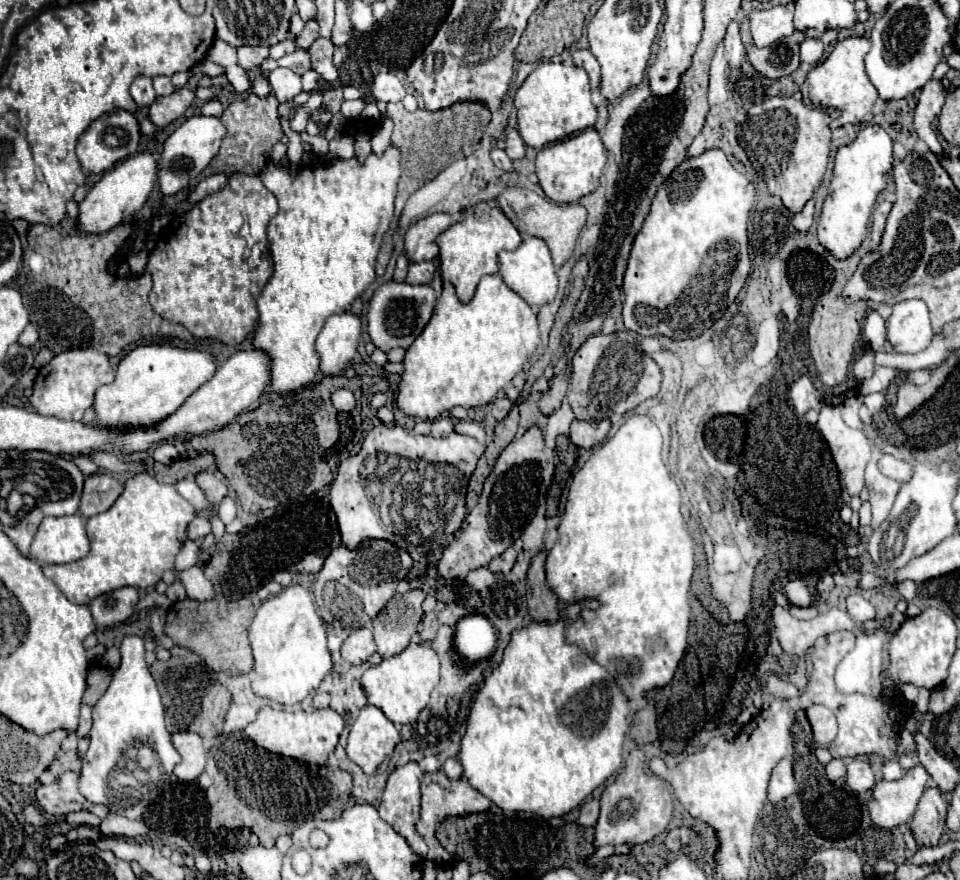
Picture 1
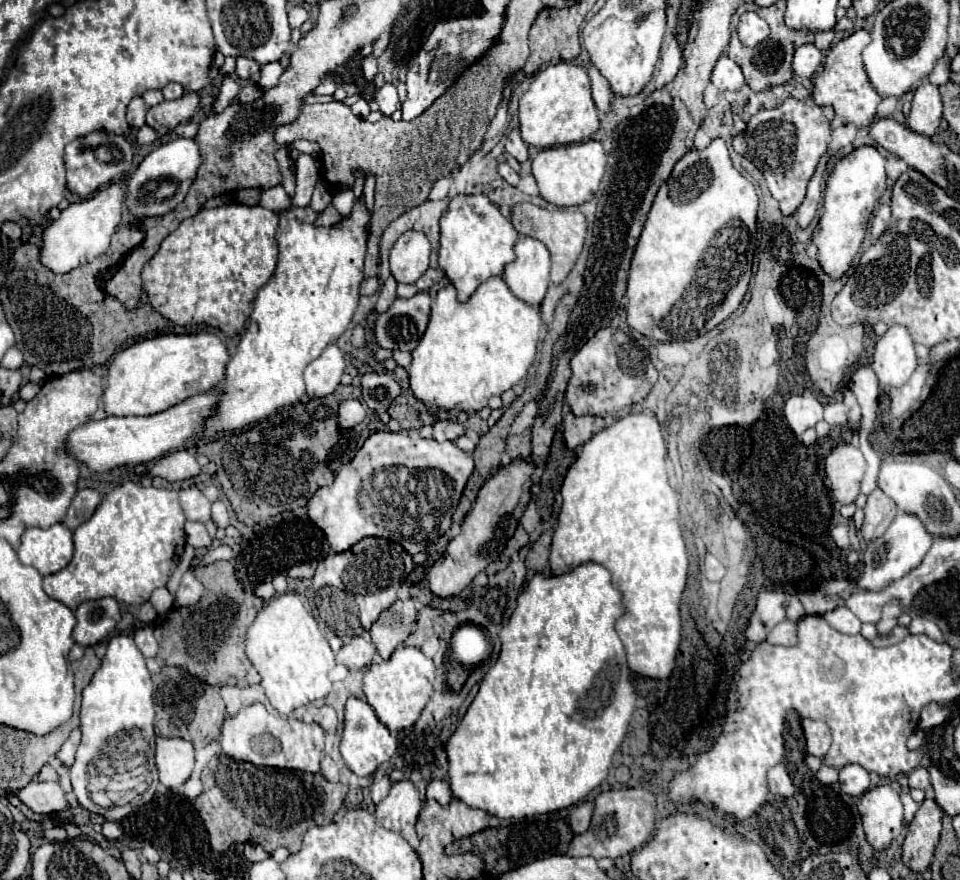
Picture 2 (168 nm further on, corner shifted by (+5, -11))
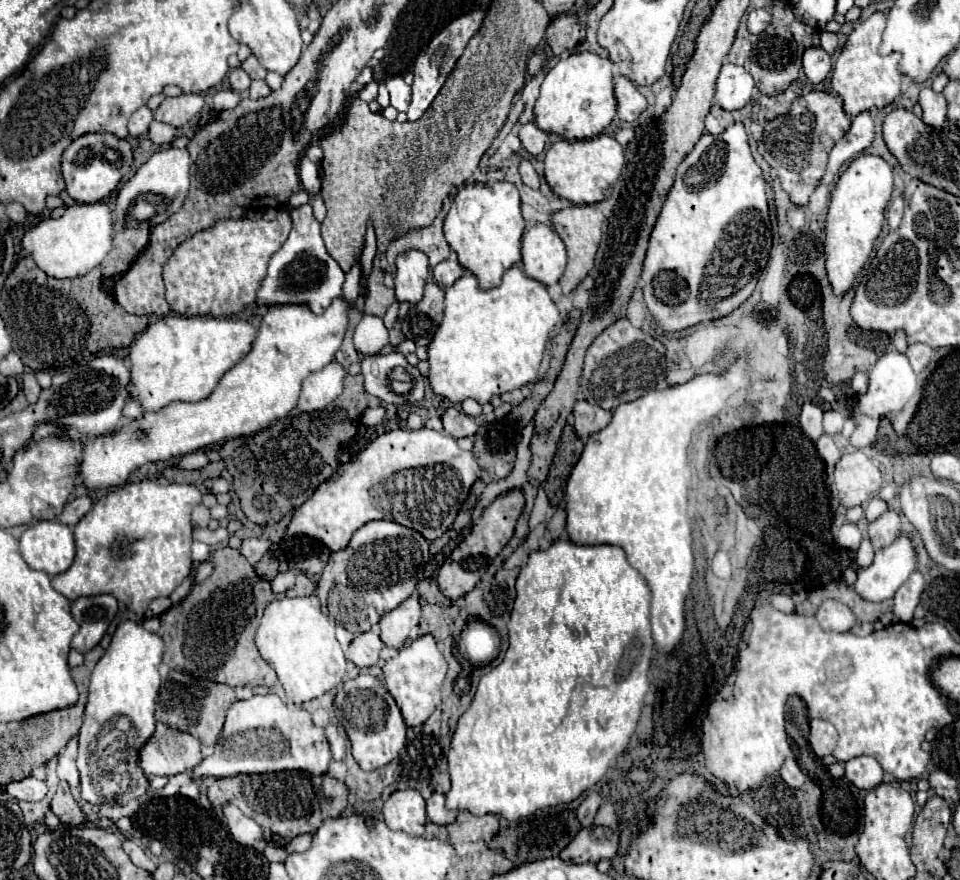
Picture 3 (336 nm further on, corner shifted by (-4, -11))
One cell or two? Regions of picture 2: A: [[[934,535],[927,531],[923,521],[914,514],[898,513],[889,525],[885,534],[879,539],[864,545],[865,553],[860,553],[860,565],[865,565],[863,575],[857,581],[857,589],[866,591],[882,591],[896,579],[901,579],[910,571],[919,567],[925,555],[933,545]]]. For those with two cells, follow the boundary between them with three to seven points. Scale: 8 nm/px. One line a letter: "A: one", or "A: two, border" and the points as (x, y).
A: one

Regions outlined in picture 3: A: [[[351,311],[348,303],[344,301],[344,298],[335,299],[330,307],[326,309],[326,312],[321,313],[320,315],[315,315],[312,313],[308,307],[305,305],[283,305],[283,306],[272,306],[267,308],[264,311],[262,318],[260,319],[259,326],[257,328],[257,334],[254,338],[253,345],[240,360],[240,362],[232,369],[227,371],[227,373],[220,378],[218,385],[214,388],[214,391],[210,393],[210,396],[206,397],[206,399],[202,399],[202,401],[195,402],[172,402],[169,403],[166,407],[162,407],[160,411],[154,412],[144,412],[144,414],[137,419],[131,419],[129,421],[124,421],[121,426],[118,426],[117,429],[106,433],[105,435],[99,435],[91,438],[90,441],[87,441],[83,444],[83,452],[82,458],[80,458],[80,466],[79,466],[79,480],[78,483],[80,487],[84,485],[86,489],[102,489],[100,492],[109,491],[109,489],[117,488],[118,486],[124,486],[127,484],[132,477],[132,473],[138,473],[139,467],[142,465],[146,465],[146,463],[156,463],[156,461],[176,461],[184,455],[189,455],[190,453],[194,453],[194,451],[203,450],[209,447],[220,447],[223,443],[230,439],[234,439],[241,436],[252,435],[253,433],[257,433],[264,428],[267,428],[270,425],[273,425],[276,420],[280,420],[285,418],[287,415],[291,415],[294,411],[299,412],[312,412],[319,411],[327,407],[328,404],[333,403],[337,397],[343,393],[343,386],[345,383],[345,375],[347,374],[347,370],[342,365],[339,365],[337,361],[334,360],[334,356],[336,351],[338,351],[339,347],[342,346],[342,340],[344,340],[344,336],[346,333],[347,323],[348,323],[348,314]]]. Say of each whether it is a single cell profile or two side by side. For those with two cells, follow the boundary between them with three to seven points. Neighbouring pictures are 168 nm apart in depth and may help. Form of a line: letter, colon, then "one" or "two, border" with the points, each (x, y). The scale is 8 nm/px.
A: two, border (333, 360), (318, 370), (311, 372), (302, 381), (295, 402), (295, 410)

